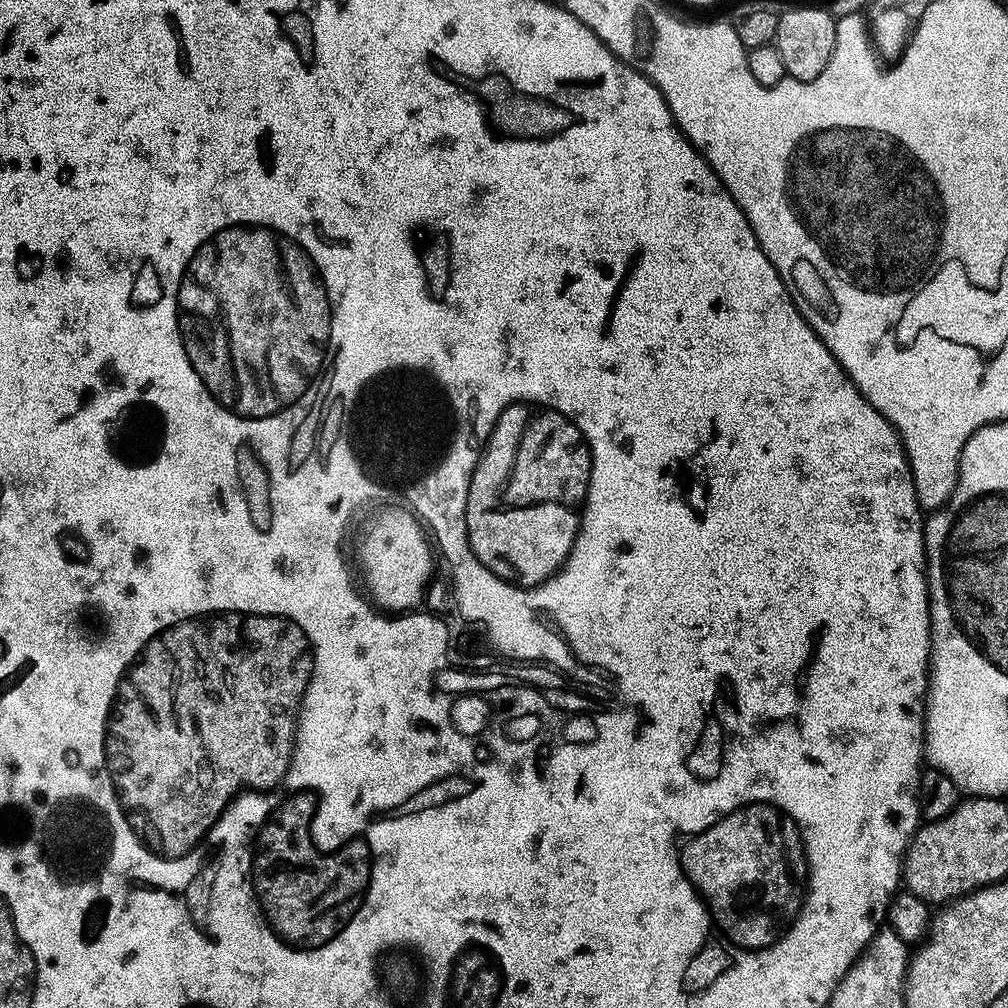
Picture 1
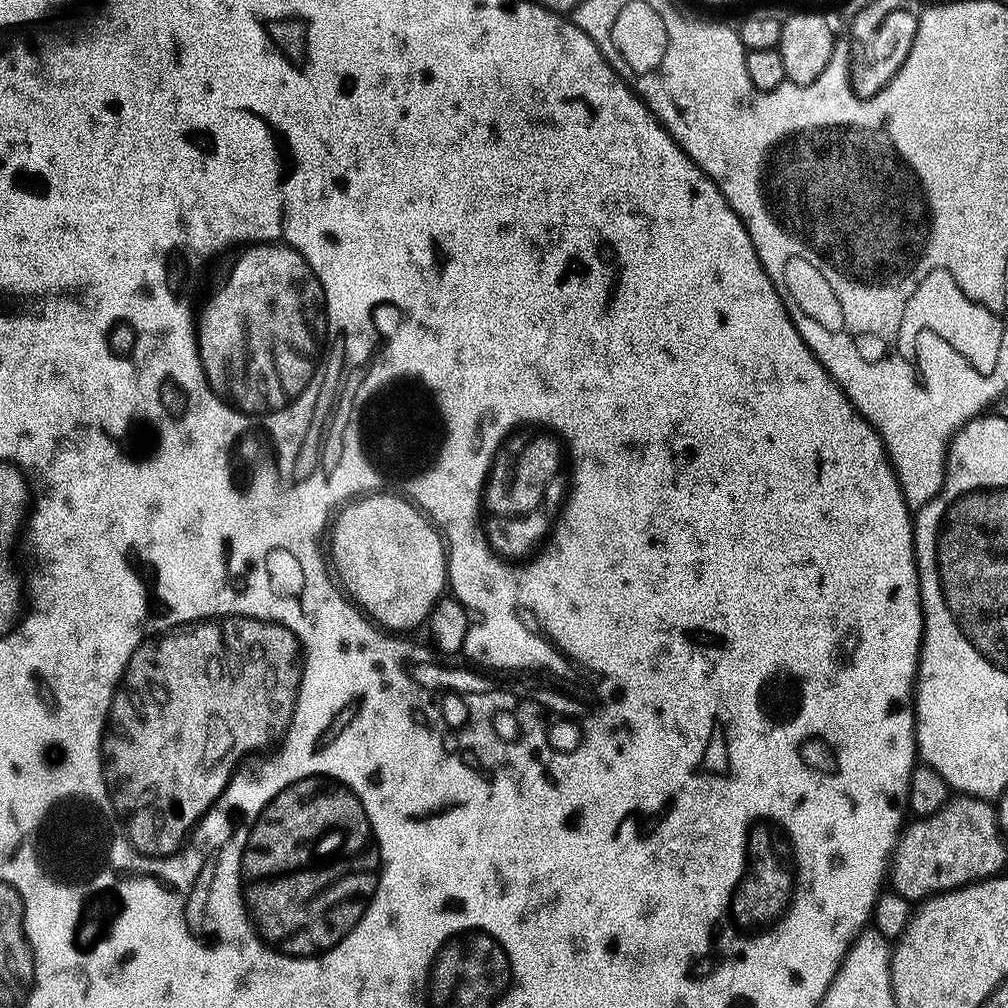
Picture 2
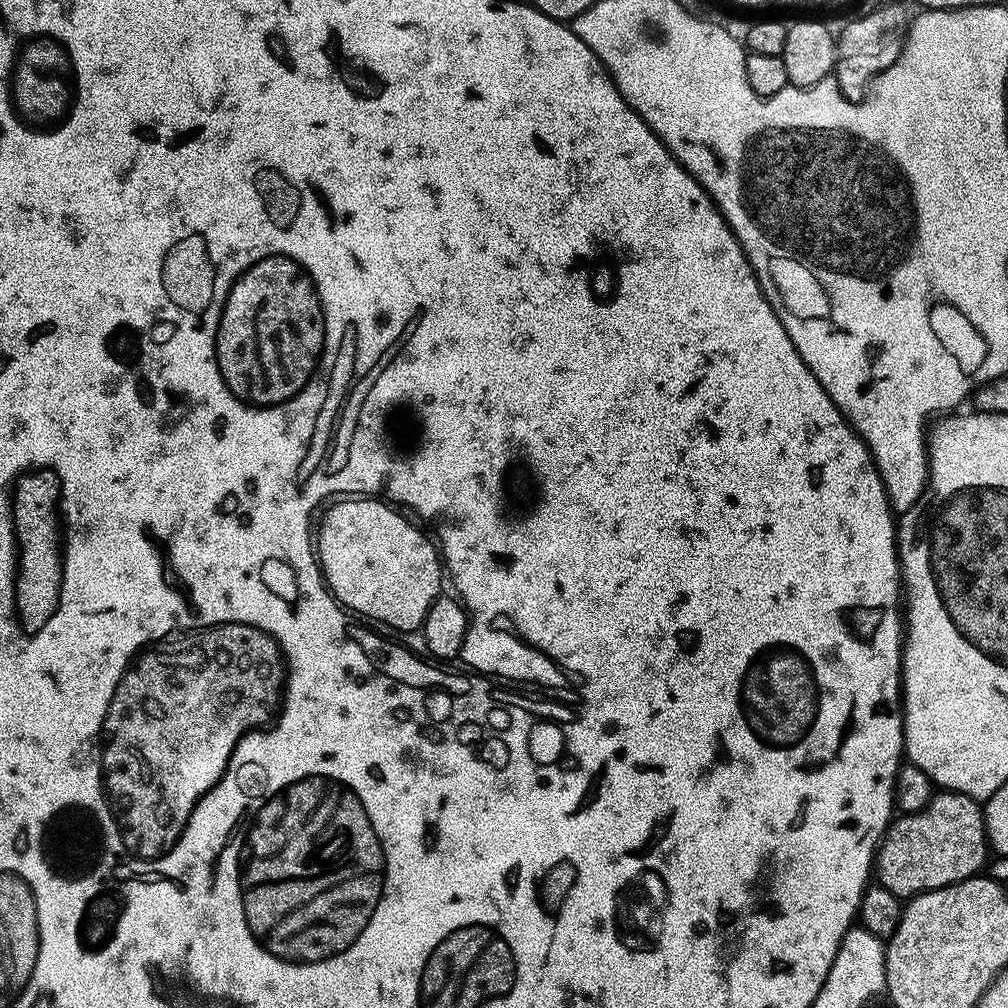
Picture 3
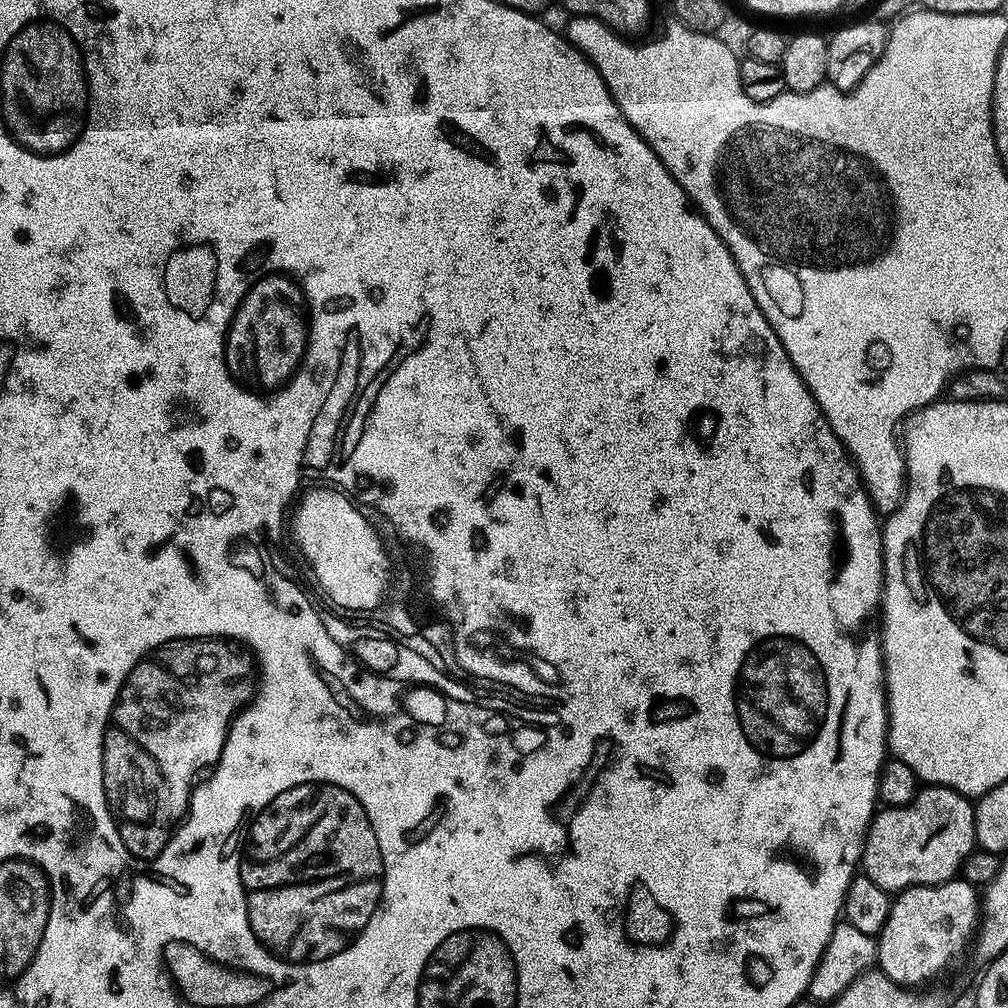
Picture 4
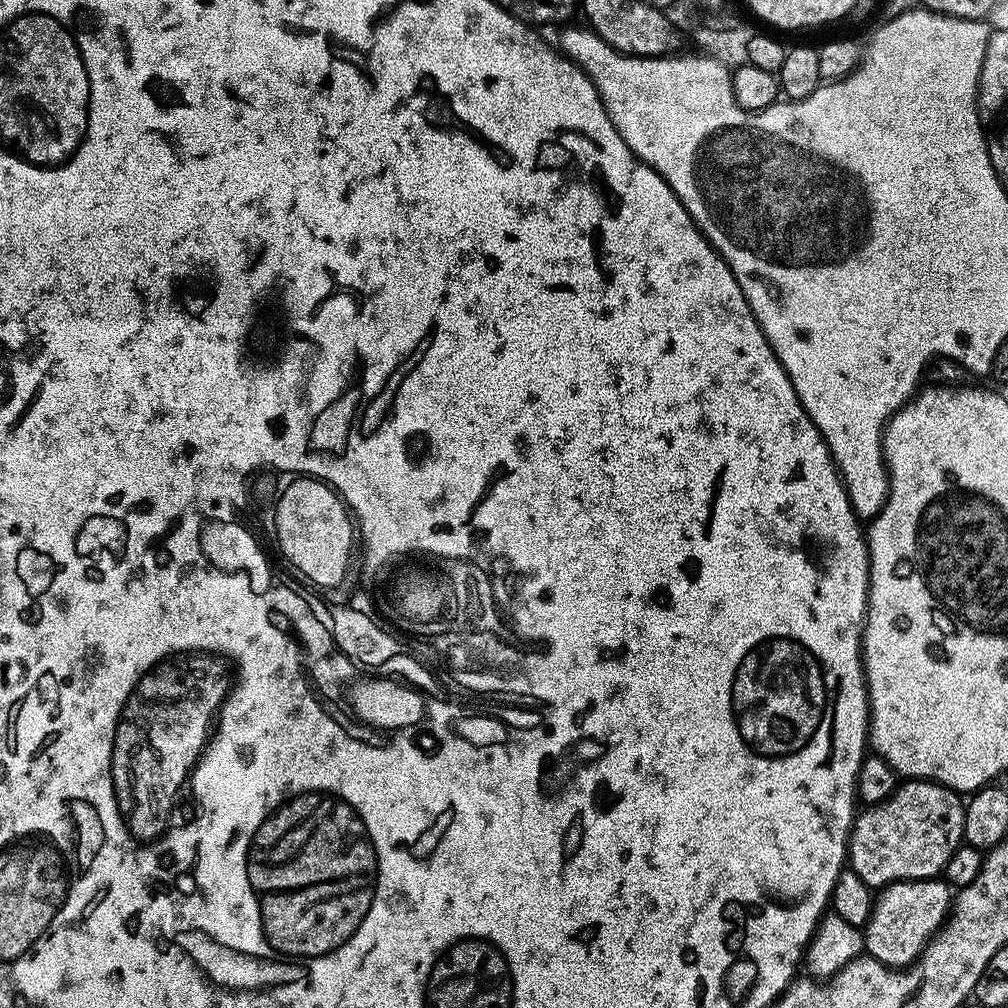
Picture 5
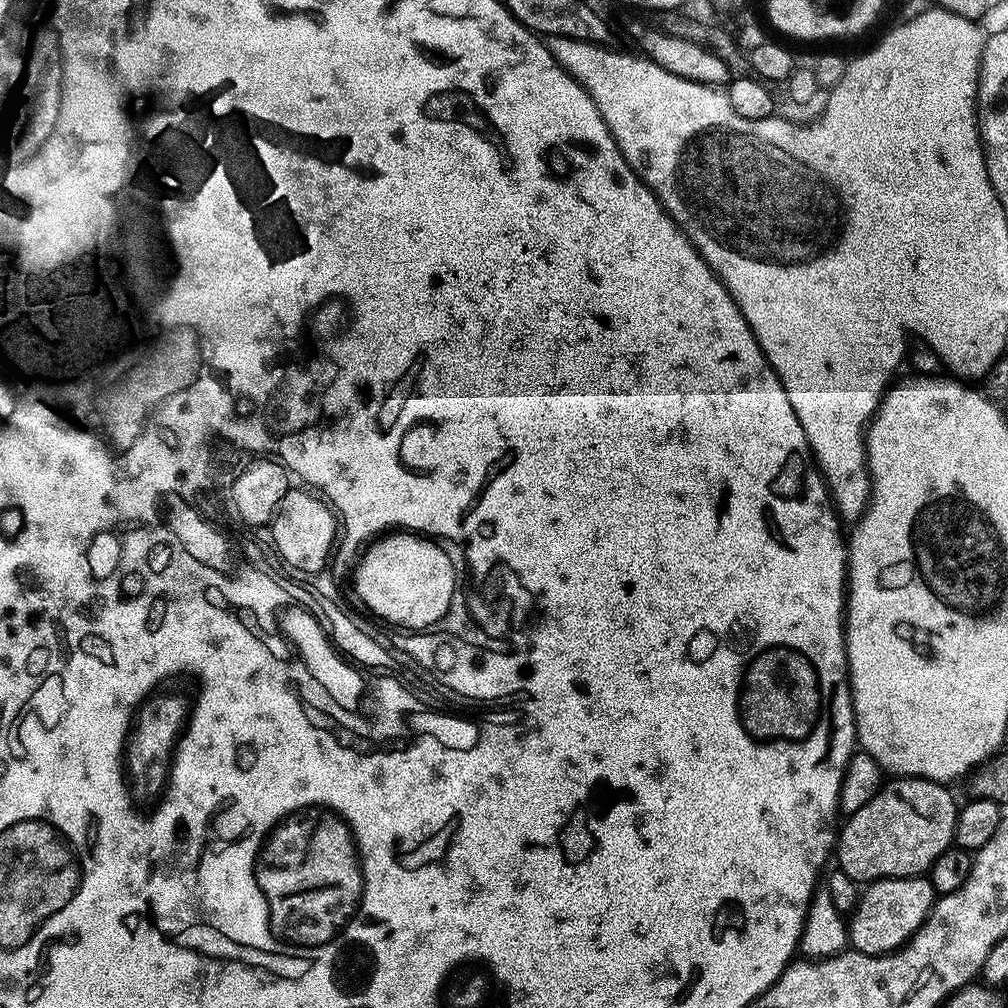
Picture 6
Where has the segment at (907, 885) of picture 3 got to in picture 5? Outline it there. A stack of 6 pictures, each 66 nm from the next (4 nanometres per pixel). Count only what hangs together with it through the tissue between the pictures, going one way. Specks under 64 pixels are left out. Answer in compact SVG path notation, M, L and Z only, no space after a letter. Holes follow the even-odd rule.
M930 780L901 783L886 802L871 805L857 815L856 824L852 827L852 841L848 843L851 871L856 872L858 878L862 878L862 882L866 882L866 886L873 890L883 890L903 880L934 880L943 877L950 858L954 858L956 851L965 843L965 807L961 793L953 792L943 784L934 784Z

